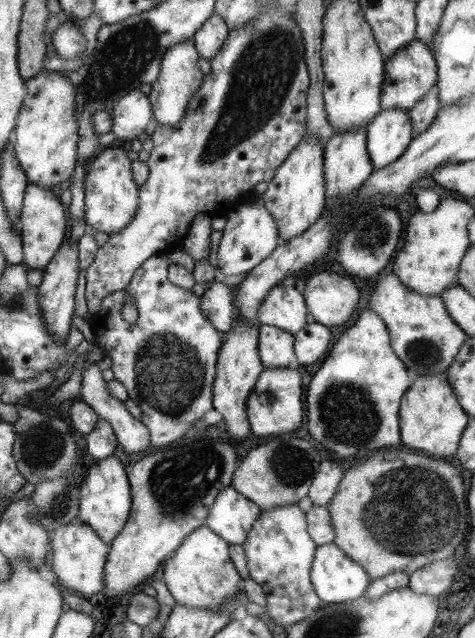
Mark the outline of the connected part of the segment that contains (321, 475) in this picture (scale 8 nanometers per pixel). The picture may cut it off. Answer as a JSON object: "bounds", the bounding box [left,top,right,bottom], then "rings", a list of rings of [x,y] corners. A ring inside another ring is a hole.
{"bounds":[307,457,343,508],"rings":[[[333,457],[322,459],[307,493],[311,505],[326,508],[334,497],[342,476],[343,473]]]}

